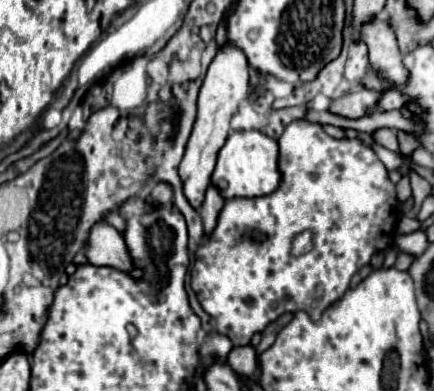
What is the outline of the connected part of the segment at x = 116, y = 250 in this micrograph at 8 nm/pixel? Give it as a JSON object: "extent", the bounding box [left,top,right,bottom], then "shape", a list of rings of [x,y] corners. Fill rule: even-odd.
{"extent":[86,222,144,280],"shape":[[[98,222],[92,228],[86,256],[88,256],[88,262],[92,262],[94,266],[108,266],[108,268],[126,272],[134,280],[142,280],[144,276],[142,268],[134,266],[134,260],[128,252],[124,236],[110,224]]]}

